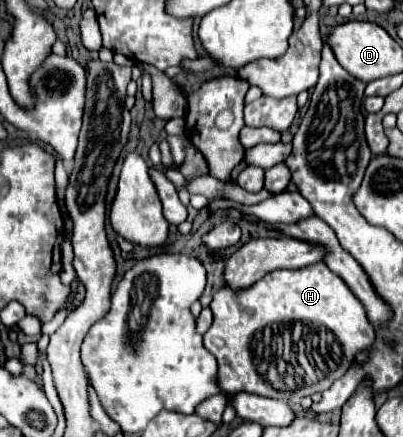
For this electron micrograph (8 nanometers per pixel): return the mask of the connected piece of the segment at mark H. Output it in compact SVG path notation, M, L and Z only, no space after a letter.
M324 262L296 270L274 270L250 288L232 290L230 286L222 286L216 290L210 310L214 324L202 342L218 360L216 382L220 382L226 394L244 390L266 398L290 400L294 394L312 396L314 392L324 392L334 380L348 372L356 354L374 342L374 328L366 318L364 306Z

